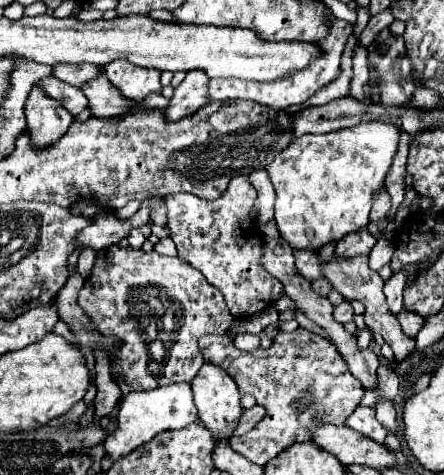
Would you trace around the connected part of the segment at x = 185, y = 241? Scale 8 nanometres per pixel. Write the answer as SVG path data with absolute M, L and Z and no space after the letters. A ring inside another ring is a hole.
M234 176L228 184L226 194L220 196L216 202L194 198L194 194L172 194L170 198L166 198L168 228L170 228L170 238L174 240L178 248L178 258L192 264L196 270L200 270L204 278L224 294L224 300L234 318L254 316L266 310L268 306L274 306L278 298L284 296L282 282L278 282L278 278L262 270L262 242L264 240L262 240L260 230L256 230L254 220L250 218L250 210L254 208L254 202L256 202L256 190L248 182L248 176Z

